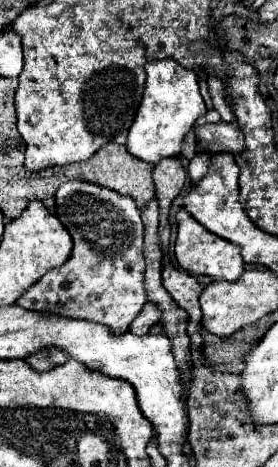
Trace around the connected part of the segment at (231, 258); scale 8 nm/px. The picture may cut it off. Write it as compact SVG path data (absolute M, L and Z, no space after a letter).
M186 209L178 211L176 221L178 221L178 237L174 245L174 255L176 255L178 265L184 271L194 273L194 275L208 275L212 279L224 279L224 281L236 281L244 273L244 261L242 261L238 245L210 233L194 217L190 217Z

